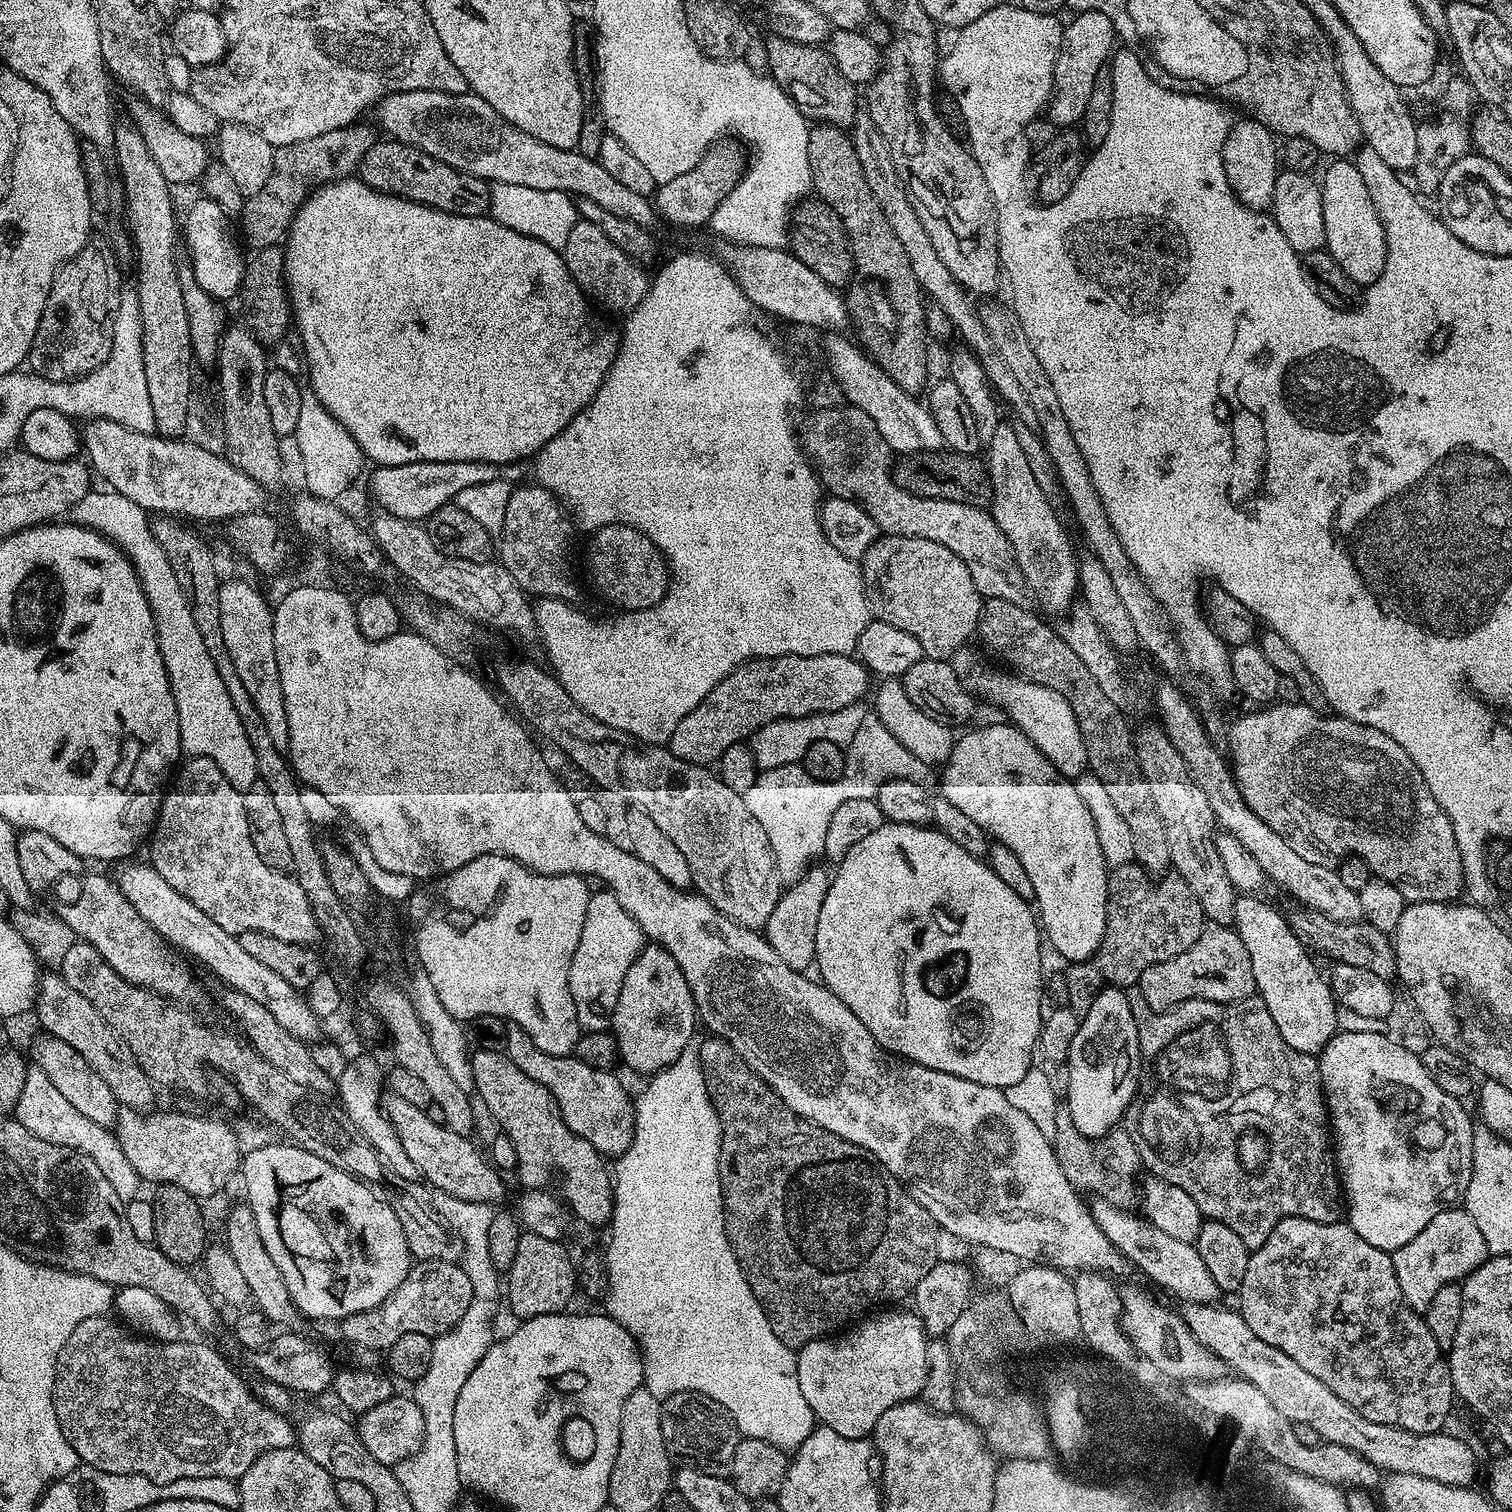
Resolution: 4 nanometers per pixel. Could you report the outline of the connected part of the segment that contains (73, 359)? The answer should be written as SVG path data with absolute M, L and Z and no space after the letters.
M90 242L58 270L38 322L27 363L47 380L79 380L110 358L120 301L120 268L113 245Z

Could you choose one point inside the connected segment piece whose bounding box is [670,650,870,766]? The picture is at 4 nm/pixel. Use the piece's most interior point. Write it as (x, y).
(761, 691)

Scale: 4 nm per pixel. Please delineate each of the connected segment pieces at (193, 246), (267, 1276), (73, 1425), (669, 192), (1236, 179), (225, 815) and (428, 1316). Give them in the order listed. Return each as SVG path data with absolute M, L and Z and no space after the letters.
M199 197L200 200L196 201L188 210L186 218L182 220L182 238L186 240L188 250L190 252L190 267L195 280L207 293L212 297L219 300L232 299L239 293L241 280L244 277L245 259L244 254L241 254L236 240L234 238L234 226L231 217L222 210L216 202L210 202L208 197Z
M246 1202L236 1204L228 1212L224 1220L224 1232L228 1235L226 1247L230 1250L230 1258L238 1265L242 1278L246 1278L251 1299L256 1300L255 1307L263 1312L273 1325L281 1326L288 1330L295 1329L296 1323L302 1320L300 1311L292 1304L290 1294L286 1290L286 1282L282 1282L282 1273L278 1266L274 1266L274 1258L270 1258L266 1245L262 1242L262 1234L258 1234L258 1222L254 1222L254 1210Z
M111 1315L86 1318L86 1322L78 1322L66 1338L62 1350L55 1356L56 1359L56 1389L54 1402L58 1414L58 1426L62 1426L62 1434L66 1434L66 1442L74 1446L74 1454L82 1458L84 1465L98 1469L105 1476L145 1476L159 1484L178 1482L178 1478L226 1478L239 1481L250 1466L264 1452L275 1448L290 1448L296 1444L294 1424L288 1421L289 1417L282 1412L275 1412L268 1407L255 1391L248 1389L248 1384L211 1348L208 1344L191 1344L187 1338L178 1340L154 1340L140 1334L133 1334L119 1319Z
M709 150L686 174L678 174L669 184L661 184L654 193L654 208L664 220L680 228L692 228L698 224L707 225L712 212L723 202L726 194L740 180L745 167L745 157L732 152Z
M1255 118L1237 119L1226 134L1226 142L1222 146L1222 162L1226 166L1226 178L1230 186L1236 191L1236 196L1247 208L1255 212L1271 209L1274 198L1274 182L1278 175L1278 140L1272 129L1265 126L1261 120Z
M193 756L183 761L182 767L175 773L170 787L164 793L160 815L156 818L154 831L150 836L151 844L151 866L156 868L158 874L174 890L194 902L207 917L214 918L223 930L235 934L262 932L274 938L282 938L284 942L309 946L315 945L316 939L321 939L319 922L315 920L305 890L296 881L295 875L266 866L266 862L258 858L258 850L254 850L254 838L250 838L244 793L230 783L226 774L222 774L222 770L210 758Z
M421 1260L413 1263L406 1274L406 1282L402 1282L402 1286L398 1286L398 1290L394 1290L386 1302L374 1306L374 1310L350 1314L339 1321L338 1328L350 1343L383 1353L394 1346L402 1334L426 1334L433 1338L446 1334L460 1321L462 1314L466 1314L471 1297L470 1278L466 1278L459 1263Z

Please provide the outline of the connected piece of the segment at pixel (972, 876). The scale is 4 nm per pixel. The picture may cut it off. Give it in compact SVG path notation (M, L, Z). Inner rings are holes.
M885 822L882 826L878 826L878 830L874 830L874 834L862 838L862 842L857 842L850 850L850 854L846 854L846 858L839 861L835 865L834 875L831 877L828 893L822 902L822 914L818 914L818 934L816 935L816 963L815 971L818 973L819 979L834 994L838 994L845 1006L854 1014L854 1018L858 1018L858 1022L862 1022L862 1026L866 1026L866 1030L870 1030L870 1034L874 1034L874 1038L881 1044L884 1049L891 1052L893 1056L903 1056L906 1060L913 1060L916 1064L922 1066L930 1066L930 1070L942 1070L946 1074L954 1074L958 1078L966 1078L966 1082L978 1082L978 1086L994 1086L995 1088L1009 1088L1014 1086L1014 1082L1018 1082L1029 1068L1033 1067L1032 1052L1037 1051L1038 1041L1040 1039L1040 1025L1042 1023L1042 1011L1040 1007L1046 1003L1046 972L1040 969L1040 940L1042 944L1042 929L1038 923L1037 913L1034 911L1033 905L1027 900L1018 898L1018 894L1014 894L1014 890L1010 890L1010 886L1006 886L1006 882L1002 882L1002 878L998 878L998 874L994 874L994 870L981 857L974 854L966 854L966 850L962 850L962 846L956 845L951 838L946 838L946 834L942 834L935 826L925 826L922 824L893 824Z

